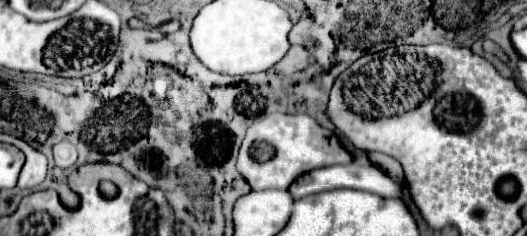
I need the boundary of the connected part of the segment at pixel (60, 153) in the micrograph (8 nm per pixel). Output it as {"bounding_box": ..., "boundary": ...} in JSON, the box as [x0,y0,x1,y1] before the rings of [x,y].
{"bounding_box":[54,142,78,168],"boundary":[[[60,142],[54,146],[54,160],[56,160],[56,166],[60,168],[70,168],[78,158],[78,152],[76,148],[70,144],[70,142]]]}

